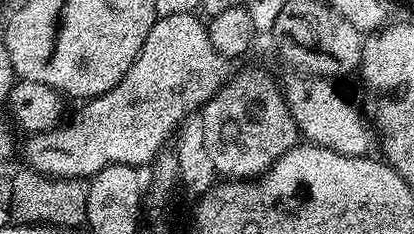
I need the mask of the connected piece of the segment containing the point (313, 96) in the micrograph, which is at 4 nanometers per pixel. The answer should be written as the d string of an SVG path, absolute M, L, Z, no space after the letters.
M298 73L281 80L281 89L286 96L288 109L298 126L303 140L328 147L345 155L366 155L370 147L371 124L367 116L337 87L335 80L317 73Z

